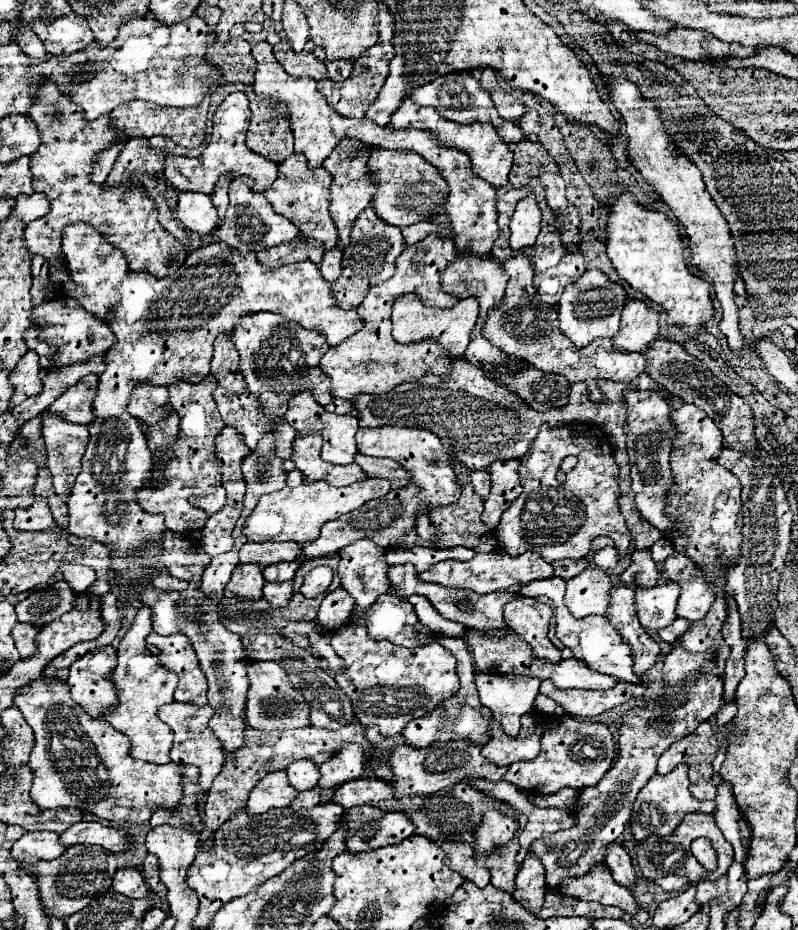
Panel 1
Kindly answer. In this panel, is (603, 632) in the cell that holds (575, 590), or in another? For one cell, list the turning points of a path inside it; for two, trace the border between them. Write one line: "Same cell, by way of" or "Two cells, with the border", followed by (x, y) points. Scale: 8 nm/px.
Two cells, with the border (566, 581), (565, 595), (563, 595), (564, 604), (572, 613), (572, 616), (580, 619), (591, 615), (605, 615)

